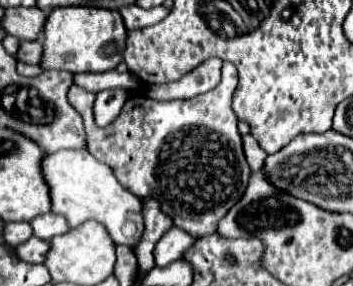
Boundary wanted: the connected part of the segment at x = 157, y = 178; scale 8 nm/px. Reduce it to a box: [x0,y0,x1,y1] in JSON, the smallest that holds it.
[68,63,250,239]

